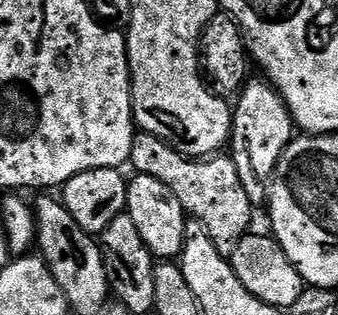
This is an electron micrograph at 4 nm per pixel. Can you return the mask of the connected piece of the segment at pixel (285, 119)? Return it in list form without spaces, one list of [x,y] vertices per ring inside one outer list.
[[[263,78],[250,79],[242,87],[233,106],[233,131],[230,134],[230,151],[233,163],[238,169],[239,180],[246,189],[247,198],[254,206],[268,201],[269,183],[273,172],[282,158],[283,152],[295,136],[295,123],[281,98],[280,91],[274,89]]]

